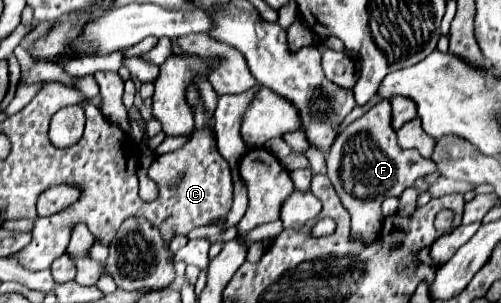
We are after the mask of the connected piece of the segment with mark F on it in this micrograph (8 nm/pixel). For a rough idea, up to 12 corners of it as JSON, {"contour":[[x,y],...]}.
{"contour":[[389,101],[345,127],[327,175],[357,241],[381,231],[385,197],[437,171],[401,149]]}

